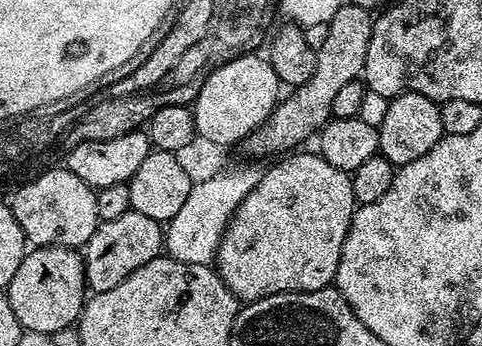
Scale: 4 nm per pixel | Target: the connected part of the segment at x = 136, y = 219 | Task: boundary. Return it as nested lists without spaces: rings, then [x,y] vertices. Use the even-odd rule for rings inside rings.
[[[136,210],[117,216],[117,220],[100,222],[82,251],[88,291],[96,294],[109,292],[109,288],[121,284],[129,272],[137,272],[141,264],[149,264],[149,260],[160,257],[164,246],[164,227],[149,216],[141,216],[141,212]]]

